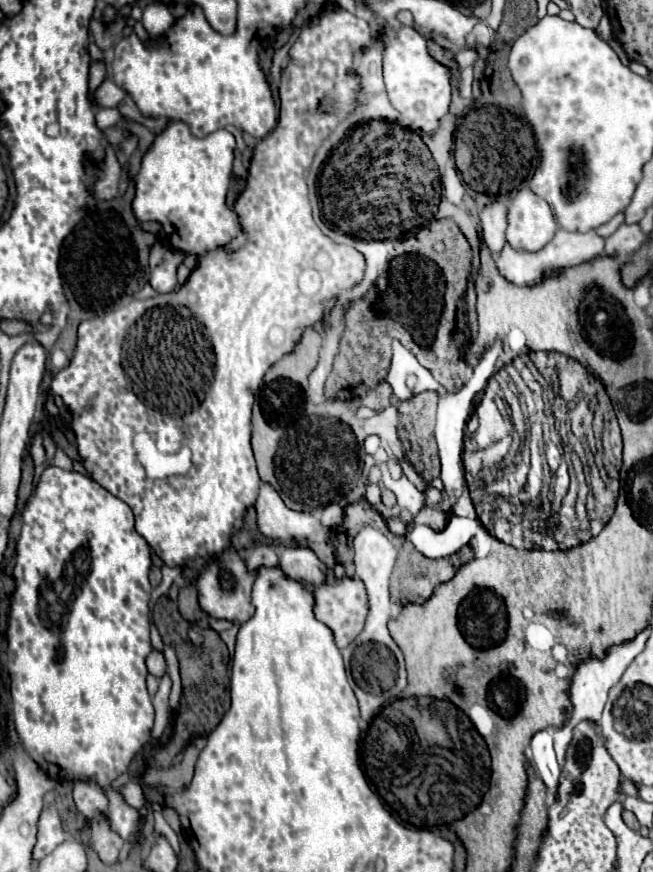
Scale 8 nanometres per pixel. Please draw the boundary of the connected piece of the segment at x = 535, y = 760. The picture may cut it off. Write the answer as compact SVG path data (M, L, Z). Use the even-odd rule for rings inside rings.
M542 730L542 732L534 734L534 738L530 742L530 762L532 762L532 766L536 764L536 772L540 774L548 792L552 796L556 796L558 786L560 786L560 766L556 762L550 730Z

